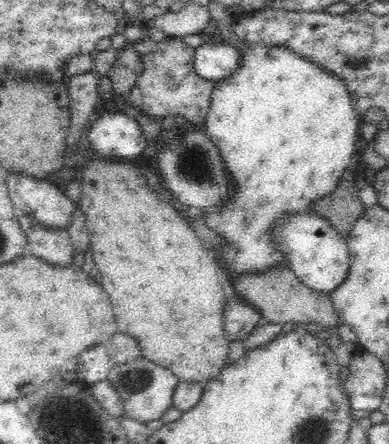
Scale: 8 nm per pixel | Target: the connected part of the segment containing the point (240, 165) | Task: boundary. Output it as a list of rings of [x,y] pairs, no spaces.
[[[242,42],[242,44],[241,47],[237,48],[238,52],[242,54],[238,69],[232,72],[232,75],[228,75],[228,77],[216,81],[216,85],[214,85],[212,93],[210,93],[210,106],[207,117],[205,118],[205,122],[202,123],[205,132],[212,138],[212,141],[218,145],[220,151],[222,151],[222,159],[226,164],[226,169],[233,181],[233,185],[235,185],[235,190],[231,193],[229,202],[219,212],[218,210],[214,210],[213,212],[204,214],[198,211],[194,216],[204,217],[206,225],[218,233],[220,237],[223,237],[225,246],[224,249],[222,249],[222,257],[224,257],[225,263],[233,269],[233,273],[252,273],[252,271],[264,271],[264,269],[274,267],[274,265],[286,266],[286,256],[278,249],[275,249],[274,244],[268,243],[268,241],[270,241],[268,229],[270,229],[272,225],[280,223],[282,219],[286,219],[286,217],[292,215],[292,213],[312,210],[309,208],[310,203],[312,203],[314,199],[320,199],[320,197],[324,197],[326,193],[330,193],[330,191],[336,189],[336,185],[338,185],[342,173],[346,171],[346,167],[350,165],[350,159],[352,159],[356,153],[354,144],[359,139],[358,132],[362,118],[356,111],[356,108],[354,108],[351,93],[348,91],[344,80],[337,77],[337,75],[330,73],[327,69],[298,55],[296,52],[288,50],[286,46],[272,45],[268,47],[258,43],[250,44],[250,42]]]

